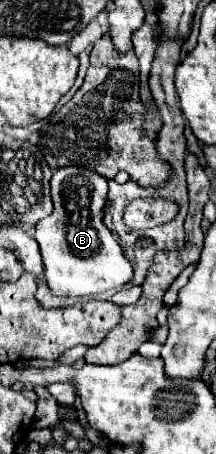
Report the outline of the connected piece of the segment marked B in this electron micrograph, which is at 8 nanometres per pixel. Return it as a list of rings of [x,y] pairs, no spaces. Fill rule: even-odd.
[[[61,168],[53,172],[51,196],[55,210],[35,226],[33,234],[41,248],[43,276],[51,294],[59,298],[91,296],[127,284],[133,276],[133,268],[103,224],[107,178],[87,168]],[[83,208],[89,210],[87,218],[81,216]]]

